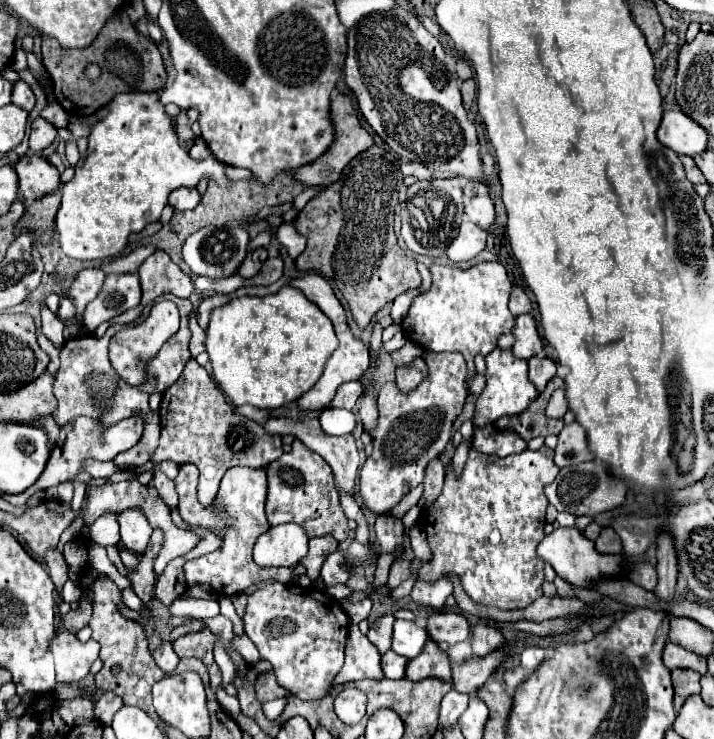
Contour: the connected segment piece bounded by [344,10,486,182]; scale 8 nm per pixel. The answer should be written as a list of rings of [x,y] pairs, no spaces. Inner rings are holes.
[[[388,10],[380,14],[370,14],[368,18],[360,20],[348,32],[348,56],[344,64],[344,76],[346,84],[352,88],[360,104],[362,116],[396,154],[408,156],[410,160],[420,160],[434,172],[452,172],[466,180],[486,182],[482,174],[476,128],[468,120],[468,114],[462,106],[460,86],[446,66],[446,52],[442,44],[420,24],[418,16],[400,10]],[[410,66],[422,70],[422,76],[412,78],[412,88],[416,92],[404,92],[400,80],[402,72]]]

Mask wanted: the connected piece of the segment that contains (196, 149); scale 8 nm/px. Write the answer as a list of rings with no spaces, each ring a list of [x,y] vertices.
[[[197,137],[195,139],[194,145],[189,151],[189,155],[195,160],[202,161],[211,156],[212,152],[210,151],[202,137]]]

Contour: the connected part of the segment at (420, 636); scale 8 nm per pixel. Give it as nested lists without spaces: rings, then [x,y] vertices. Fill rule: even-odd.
[[[396,620],[394,622],[394,638],[392,638],[392,650],[398,652],[400,656],[406,658],[416,658],[426,642],[428,642],[428,632],[426,628],[418,626],[416,622],[410,620]]]

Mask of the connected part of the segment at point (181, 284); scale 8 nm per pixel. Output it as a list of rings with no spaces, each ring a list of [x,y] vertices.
[[[156,250],[138,270],[140,284],[142,284],[142,302],[138,308],[128,310],[126,314],[112,318],[110,324],[122,324],[128,326],[136,322],[142,316],[142,310],[146,304],[154,302],[162,294],[174,294],[178,298],[190,298],[194,284],[188,274],[184,274],[166,252]]]

